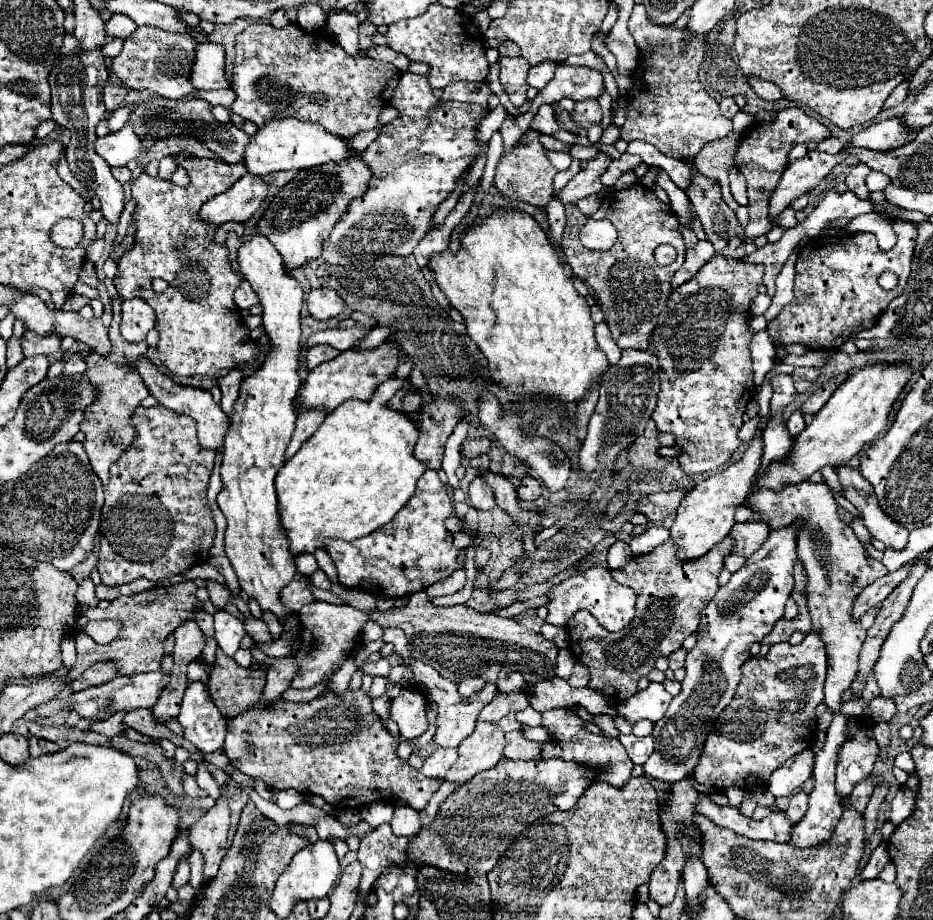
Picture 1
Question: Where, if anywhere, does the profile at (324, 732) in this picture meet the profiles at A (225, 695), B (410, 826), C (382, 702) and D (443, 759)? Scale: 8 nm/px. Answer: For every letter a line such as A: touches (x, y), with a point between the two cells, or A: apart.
A: touches (243, 712)
B: touches (413, 807)
C: touches (376, 712)
D: touches (430, 776)

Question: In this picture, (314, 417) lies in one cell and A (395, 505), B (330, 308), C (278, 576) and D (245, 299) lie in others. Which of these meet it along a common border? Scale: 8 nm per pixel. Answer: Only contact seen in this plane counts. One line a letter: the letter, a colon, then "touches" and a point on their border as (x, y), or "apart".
A: touches (309, 436)
B: apart
C: touches (291, 436)
D: apart

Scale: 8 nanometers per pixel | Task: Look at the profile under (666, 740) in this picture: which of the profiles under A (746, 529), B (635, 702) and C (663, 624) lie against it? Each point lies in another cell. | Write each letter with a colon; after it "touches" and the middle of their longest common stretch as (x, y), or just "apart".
A: touches (761, 545)
B: touches (665, 712)
C: touches (704, 606)

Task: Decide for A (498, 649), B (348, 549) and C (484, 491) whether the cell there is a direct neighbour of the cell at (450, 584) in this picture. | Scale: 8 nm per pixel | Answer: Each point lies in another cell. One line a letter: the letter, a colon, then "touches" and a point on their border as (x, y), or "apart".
A: touches (426, 596)
B: touches (443, 580)
C: apart

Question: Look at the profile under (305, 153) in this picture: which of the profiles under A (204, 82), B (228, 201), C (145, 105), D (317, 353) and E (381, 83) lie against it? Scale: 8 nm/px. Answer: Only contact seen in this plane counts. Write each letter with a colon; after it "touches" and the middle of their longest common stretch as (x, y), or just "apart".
A: apart
B: touches (253, 174)
C: touches (244, 148)
D: apart
E: touches (306, 121)

